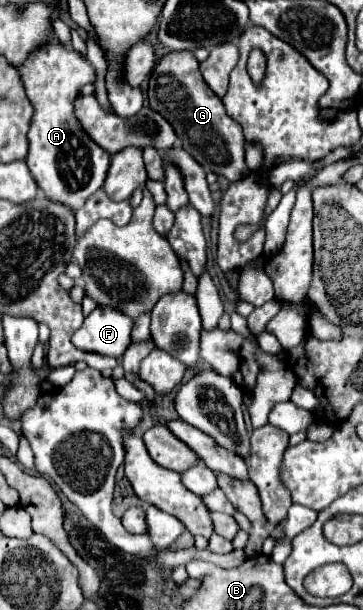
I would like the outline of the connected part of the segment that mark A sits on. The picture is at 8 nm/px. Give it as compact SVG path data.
M49 41L49 49L33 53L33 57L29 57L19 67L19 75L25 85L27 97L35 107L31 129L27 135L29 171L49 201L61 203L75 213L103 185L111 161L111 155L85 135L77 117L73 115L73 101L79 93L79 87L83 87L85 83L93 83L95 69L79 53L67 51L63 45Z

